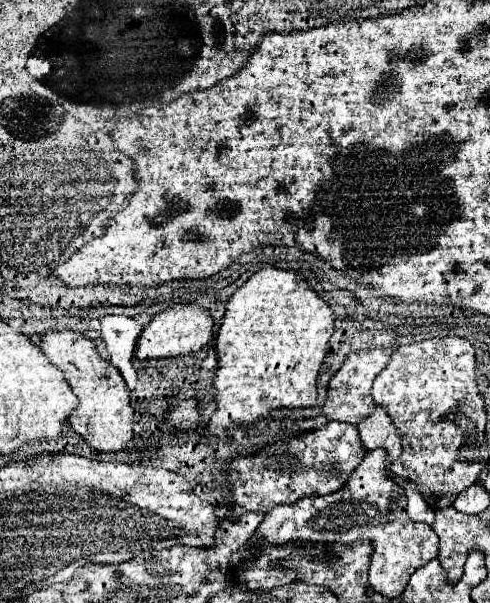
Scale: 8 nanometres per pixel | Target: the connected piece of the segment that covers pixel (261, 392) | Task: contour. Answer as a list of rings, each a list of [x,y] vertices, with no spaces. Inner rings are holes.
[[[262,266],[260,270],[256,270],[248,282],[244,282],[228,300],[226,304],[226,314],[222,318],[222,324],[220,324],[220,330],[218,330],[218,336],[216,336],[216,354],[218,354],[218,372],[216,372],[216,380],[214,380],[214,398],[218,402],[218,408],[216,412],[212,414],[210,418],[210,434],[218,436],[218,438],[226,438],[228,436],[228,430],[232,426],[246,426],[246,424],[254,424],[256,420],[268,416],[272,410],[276,408],[308,408],[308,406],[316,406],[318,400],[316,400],[316,378],[318,378],[318,370],[320,370],[320,364],[326,356],[326,344],[330,340],[334,332],[334,314],[328,306],[326,300],[322,300],[314,290],[312,286],[306,282],[306,278],[298,272],[292,272],[292,270],[282,270],[282,268],[276,268],[276,266]]]

